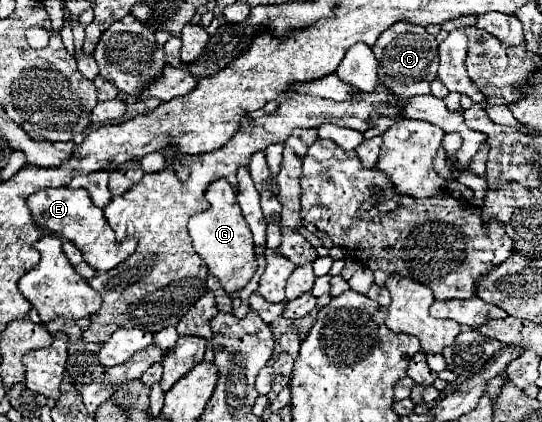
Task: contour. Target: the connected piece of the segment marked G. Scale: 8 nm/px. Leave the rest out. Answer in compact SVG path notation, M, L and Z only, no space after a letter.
M221 178L215 180L205 198L209 200L209 208L203 212L197 212L189 220L189 236L193 240L195 252L205 260L209 266L209 272L221 282L227 294L235 294L237 290L245 288L247 282L253 278L257 272L257 256L255 256L255 246L253 246L253 236L249 230L247 220L241 214L241 208L237 204L233 186Z

